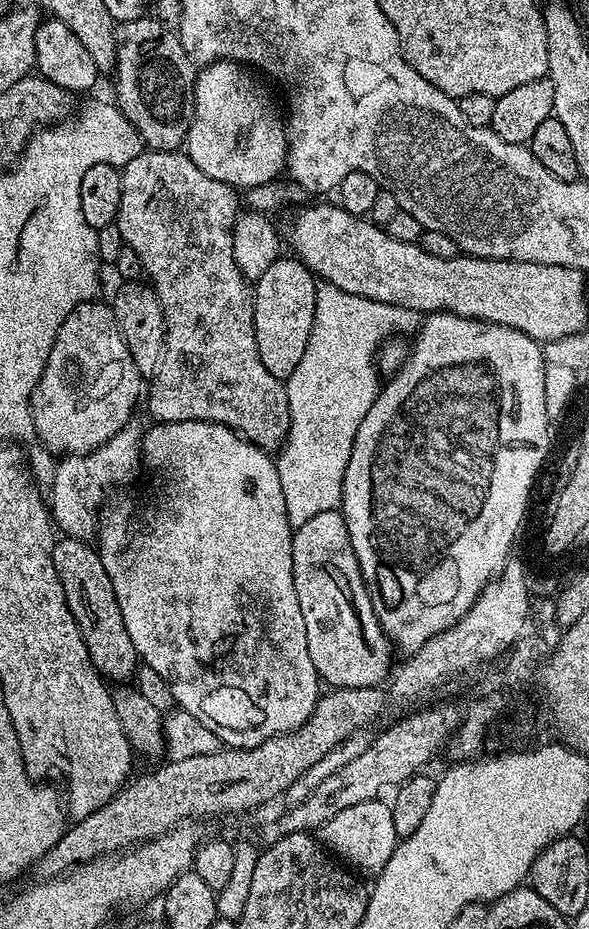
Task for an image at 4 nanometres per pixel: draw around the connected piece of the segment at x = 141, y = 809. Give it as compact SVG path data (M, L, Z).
M352 687L338 688L327 691L316 701L311 718L302 727L293 732L268 739L252 748L219 748L214 753L190 756L185 760L167 762L161 768L148 772L145 776L137 775L127 786L121 788L120 793L106 806L96 812L90 813L84 820L75 821L60 837L59 842L50 846L46 854L34 865L39 879L50 880L63 876L65 872L73 869L78 864L85 864L97 860L100 856L119 854L146 840L153 840L156 836L163 836L166 832L173 831L180 822L192 818L216 816L228 812L240 812L264 804L276 797L285 795L290 786L301 777L306 770L314 766L319 758L325 757L346 738L352 737L356 731L371 727L388 706L387 693L381 687Z

